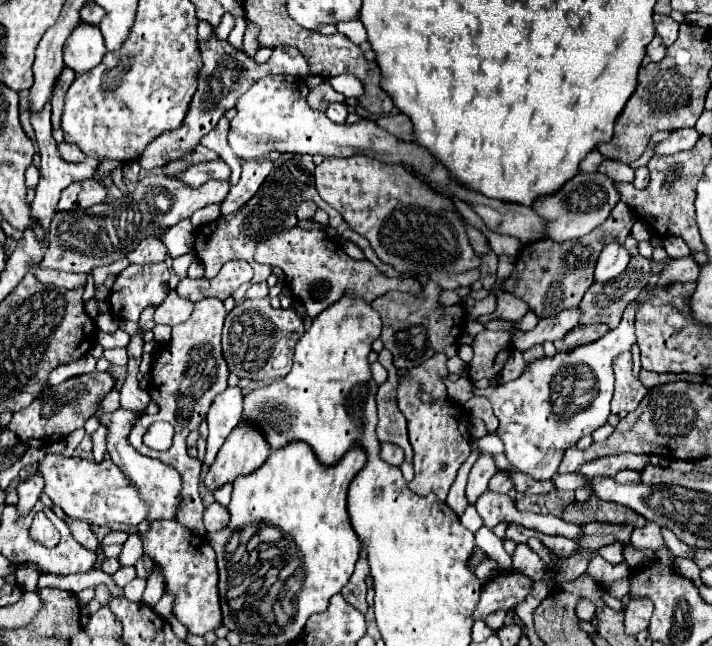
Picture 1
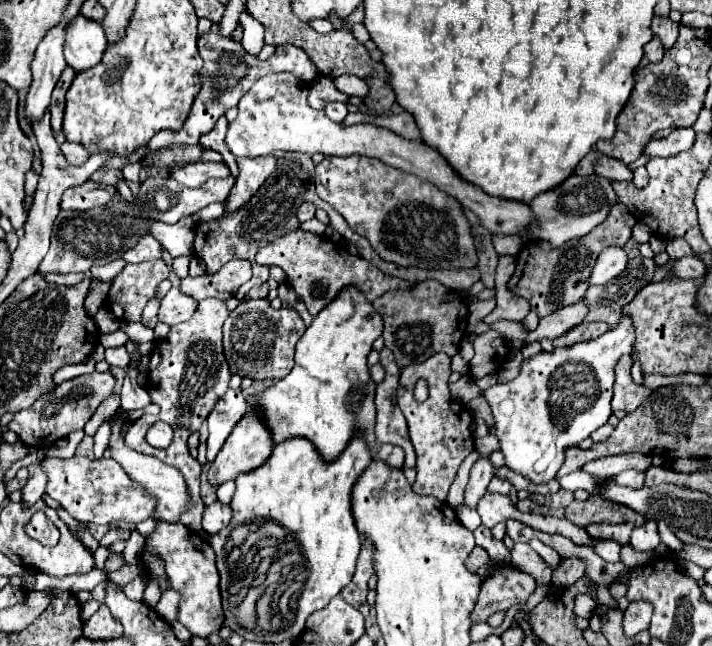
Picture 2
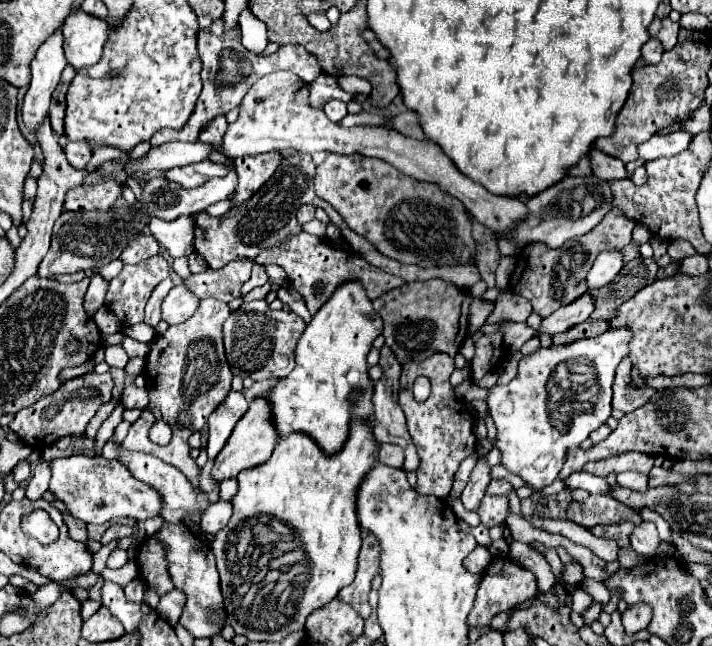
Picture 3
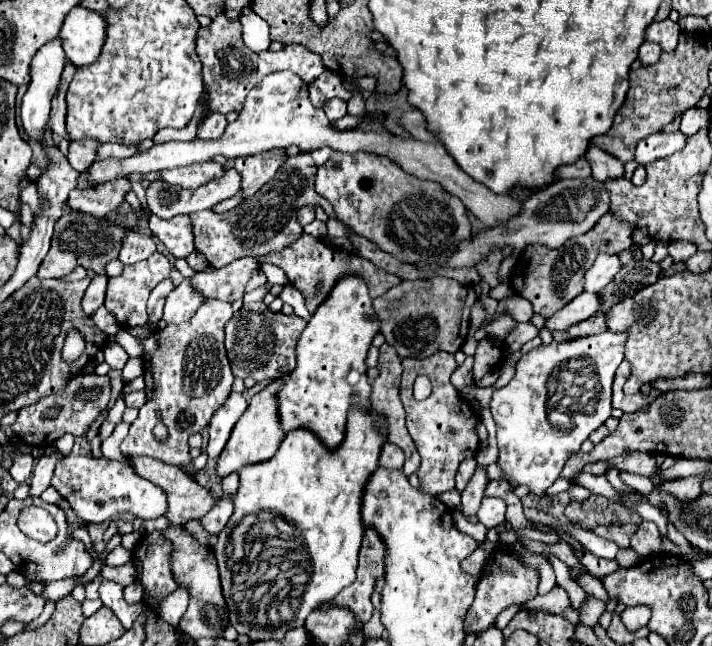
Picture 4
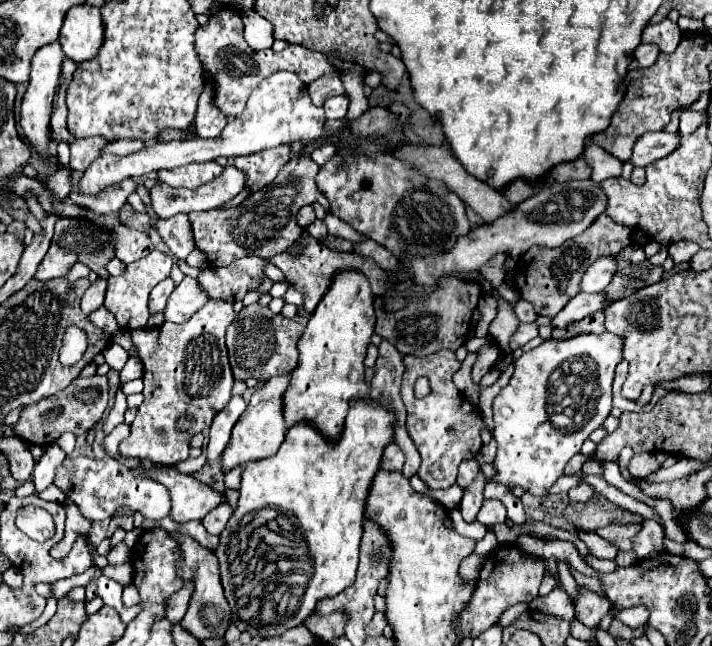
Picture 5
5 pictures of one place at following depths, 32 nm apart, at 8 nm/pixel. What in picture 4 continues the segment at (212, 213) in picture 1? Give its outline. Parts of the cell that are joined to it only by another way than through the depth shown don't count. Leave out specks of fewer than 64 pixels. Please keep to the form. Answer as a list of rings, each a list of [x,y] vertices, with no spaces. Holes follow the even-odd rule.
[[[238,192],[238,194],[236,194],[236,196],[220,202],[216,206],[214,206],[211,210],[213,210],[216,213],[223,213],[230,209],[233,209],[238,204],[240,204],[242,201],[243,201],[242,194],[240,194],[240,192]]]

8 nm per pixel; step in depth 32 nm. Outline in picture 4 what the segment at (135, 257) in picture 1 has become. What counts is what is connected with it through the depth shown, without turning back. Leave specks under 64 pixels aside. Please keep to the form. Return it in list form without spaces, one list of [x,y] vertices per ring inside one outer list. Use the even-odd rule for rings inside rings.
[[[130,232],[130,236],[126,236],[126,240],[124,240],[124,246],[120,250],[118,260],[122,264],[136,264],[138,260],[148,258],[154,250],[156,250],[156,244],[150,234]]]

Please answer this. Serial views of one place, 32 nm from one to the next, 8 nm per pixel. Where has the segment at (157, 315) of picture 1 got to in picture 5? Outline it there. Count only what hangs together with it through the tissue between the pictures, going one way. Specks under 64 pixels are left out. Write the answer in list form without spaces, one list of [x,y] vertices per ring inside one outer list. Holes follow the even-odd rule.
[[[184,278],[168,298],[168,304],[164,308],[164,320],[180,324],[188,320],[194,312],[198,312],[206,302],[208,296],[198,286],[198,282],[194,278]]]

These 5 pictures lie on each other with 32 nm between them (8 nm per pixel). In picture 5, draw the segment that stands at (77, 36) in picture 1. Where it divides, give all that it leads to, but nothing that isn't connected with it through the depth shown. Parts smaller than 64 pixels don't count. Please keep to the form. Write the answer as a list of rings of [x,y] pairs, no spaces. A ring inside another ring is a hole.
[[[78,4],[68,10],[60,30],[60,44],[64,54],[76,64],[88,62],[96,56],[104,42],[104,24],[98,8]]]

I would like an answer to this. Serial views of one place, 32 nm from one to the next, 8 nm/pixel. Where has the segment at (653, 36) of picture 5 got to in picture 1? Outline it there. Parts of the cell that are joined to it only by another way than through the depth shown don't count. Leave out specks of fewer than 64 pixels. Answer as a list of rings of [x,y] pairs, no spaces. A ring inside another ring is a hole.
[[[654,16],[654,24],[656,24],[656,34],[662,36],[666,46],[672,46],[672,42],[678,38],[678,22],[674,22],[670,16]]]

